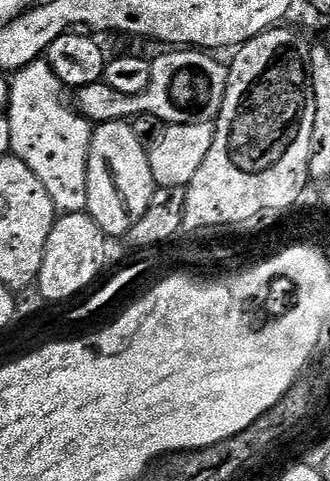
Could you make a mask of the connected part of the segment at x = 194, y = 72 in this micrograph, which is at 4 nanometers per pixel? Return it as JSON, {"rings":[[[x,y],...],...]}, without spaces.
{"rings":[[[169,48],[161,57],[151,58],[152,70],[146,91],[138,95],[122,95],[122,91],[114,91],[114,87],[98,80],[75,90],[75,108],[87,121],[96,125],[105,125],[111,121],[128,121],[140,113],[155,115],[164,121],[165,126],[215,122],[226,99],[229,71],[229,66],[225,62],[223,65],[216,57],[219,56],[202,49]]]}

